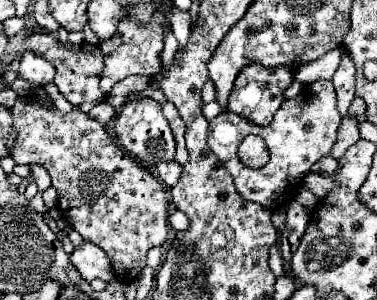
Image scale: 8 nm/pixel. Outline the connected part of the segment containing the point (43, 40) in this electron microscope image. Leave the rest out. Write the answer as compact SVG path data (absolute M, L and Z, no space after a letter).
M43 32L29 34L23 44L25 44L25 50L35 52L37 56L43 56L45 60L49 60L55 66L55 70L57 70L55 86L73 106L79 106L83 102L91 102L91 104L105 102L105 94L99 88L99 80L101 80L101 72L103 72L103 56L101 56L99 46L91 46L87 42L77 44L77 46L73 46L69 42L63 44L57 38L53 38L51 34L43 34Z

